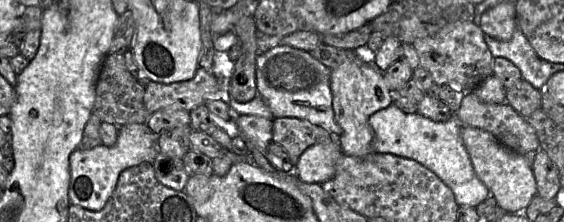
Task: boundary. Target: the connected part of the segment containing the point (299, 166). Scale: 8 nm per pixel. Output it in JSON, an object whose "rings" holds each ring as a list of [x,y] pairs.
{"rings":[[[337,139],[307,148],[294,166],[296,177],[306,183],[318,183],[331,179],[336,162],[343,155]]]}

